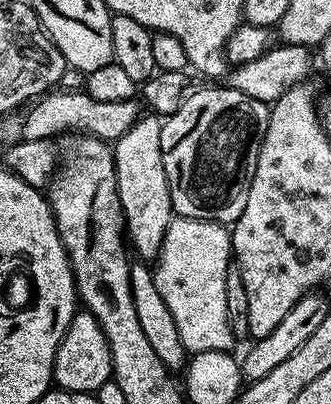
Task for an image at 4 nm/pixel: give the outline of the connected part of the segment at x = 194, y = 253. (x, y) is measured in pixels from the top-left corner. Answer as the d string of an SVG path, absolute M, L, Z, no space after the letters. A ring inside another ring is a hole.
M176 215L167 227L165 242L161 246L153 271L157 290L161 290L161 298L165 298L165 306L169 306L173 322L177 322L177 334L181 334L181 342L187 347L188 353L230 353L231 347L237 344L237 337L231 333L229 326L229 314L225 310L225 278L227 265L232 263L232 260L231 234L224 225L217 224L213 220L198 220Z

